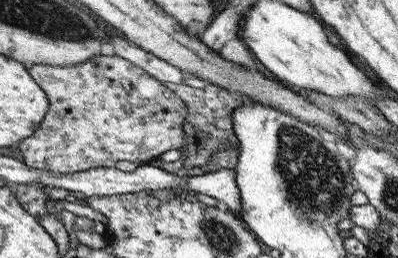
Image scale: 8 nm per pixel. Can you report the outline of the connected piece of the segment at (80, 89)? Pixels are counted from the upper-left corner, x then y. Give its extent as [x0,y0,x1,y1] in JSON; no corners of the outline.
[17,52,187,175]

